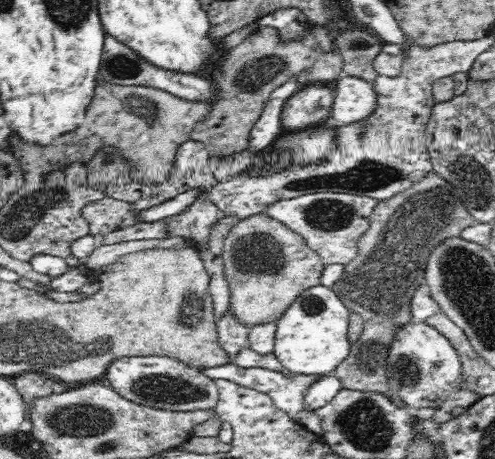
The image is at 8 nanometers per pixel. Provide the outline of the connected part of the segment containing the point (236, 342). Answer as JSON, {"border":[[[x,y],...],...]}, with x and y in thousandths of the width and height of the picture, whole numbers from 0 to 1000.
{"border":[[[467,680],[455,682],[451,691],[436,699],[436,712],[440,719],[440,743],[448,754],[448,760],[465,773],[463,791],[471,793],[471,778],[505,754],[501,745],[501,732],[505,725],[505,712],[495,704],[489,704],[483,693],[469,686]]]}

